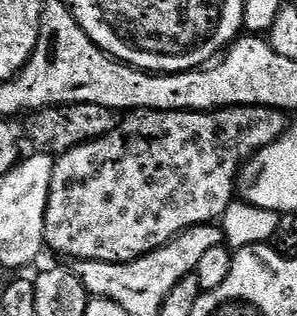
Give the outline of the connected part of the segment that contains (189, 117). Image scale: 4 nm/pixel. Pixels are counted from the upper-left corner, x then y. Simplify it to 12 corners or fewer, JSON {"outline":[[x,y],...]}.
{"outline":[[256,107],[130,111],[53,164],[45,247],[130,263],[235,202]]}

